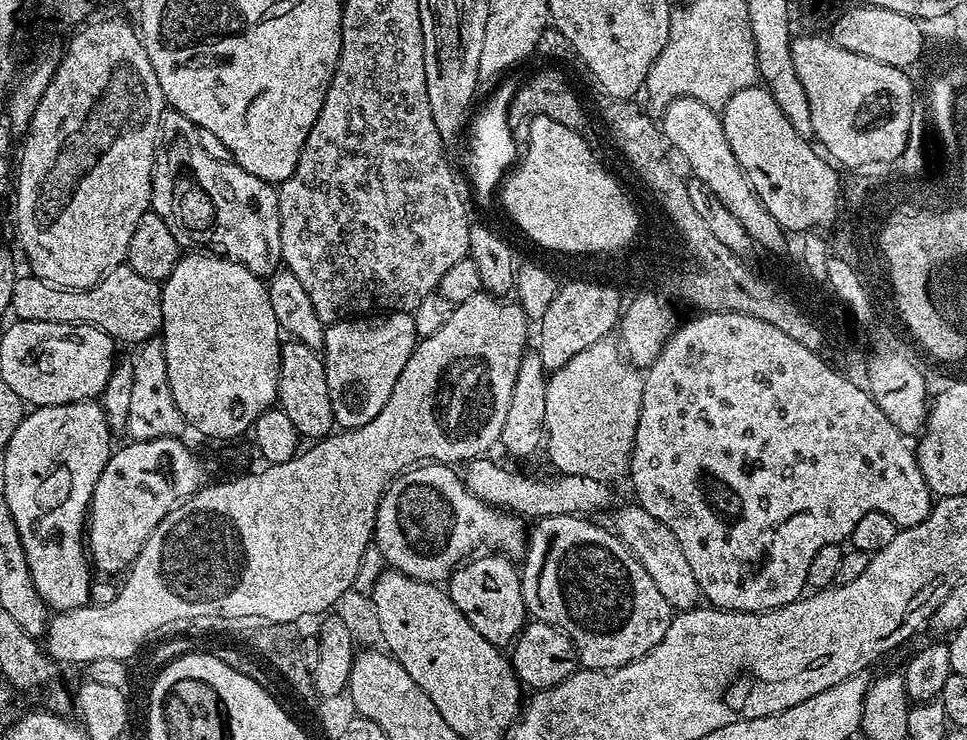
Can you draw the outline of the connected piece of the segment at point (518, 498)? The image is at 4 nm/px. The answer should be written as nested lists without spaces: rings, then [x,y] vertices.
[[[477,458],[463,465],[464,484],[478,498],[482,498],[493,508],[511,512],[521,518],[539,518],[542,516],[574,516],[577,514],[592,514],[603,508],[611,509],[612,492],[605,481],[585,476],[522,476],[510,468],[488,460],[492,458]]]

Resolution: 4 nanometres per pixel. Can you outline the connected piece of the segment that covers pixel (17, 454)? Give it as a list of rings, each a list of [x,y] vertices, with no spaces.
[[[75,400],[69,404],[33,407],[22,418],[18,430],[14,430],[14,438],[10,438],[2,453],[2,494],[6,498],[6,506],[10,506],[14,526],[18,526],[18,538],[22,540],[22,550],[30,578],[34,580],[34,590],[38,590],[49,609],[56,612],[81,608],[83,604],[89,603],[92,594],[94,572],[86,547],[86,521],[94,486],[98,486],[98,478],[102,478],[102,470],[114,451],[112,437],[114,432],[107,424],[102,404],[96,400]]]

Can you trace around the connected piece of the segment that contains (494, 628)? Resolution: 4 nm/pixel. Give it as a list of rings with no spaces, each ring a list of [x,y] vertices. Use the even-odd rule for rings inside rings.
[[[480,554],[471,562],[461,564],[446,581],[447,594],[454,606],[466,614],[466,622],[470,622],[486,642],[497,646],[511,645],[526,623],[520,573],[517,565],[512,564],[515,563],[503,554]]]

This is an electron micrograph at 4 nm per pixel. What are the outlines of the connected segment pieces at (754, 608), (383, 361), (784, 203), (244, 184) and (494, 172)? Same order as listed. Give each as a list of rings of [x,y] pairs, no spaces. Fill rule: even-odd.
[[[705,312],[693,316],[693,320],[673,331],[658,358],[643,373],[642,410],[632,447],[630,477],[636,491],[635,503],[644,508],[646,514],[658,518],[658,522],[666,525],[674,538],[678,538],[678,546],[682,546],[682,554],[686,554],[690,570],[694,570],[701,597],[711,607],[727,612],[769,612],[786,606],[805,595],[814,554],[818,554],[822,546],[843,545],[866,514],[881,512],[900,528],[909,528],[918,526],[918,522],[932,513],[934,495],[919,469],[913,445],[904,441],[907,440],[905,433],[899,432],[894,422],[882,414],[875,400],[861,385],[860,389],[854,381],[835,372],[819,351],[807,349],[761,318],[738,312]]]
[[[410,312],[365,314],[325,327],[322,355],[326,386],[330,386],[330,406],[334,406],[334,418],[341,429],[366,426],[378,418],[378,410],[386,406],[398,374],[416,349],[416,318]]]
[[[753,86],[738,90],[738,94],[734,94],[722,109],[722,119],[730,150],[734,150],[734,158],[738,158],[738,166],[742,166],[752,190],[758,194],[762,206],[770,210],[774,222],[781,224],[789,233],[804,234],[812,230],[808,228],[827,229],[837,219],[842,191],[840,177],[826,166],[815,147],[811,143],[808,145],[809,141],[794,130],[766,87]]]
[[[175,110],[165,111],[162,121],[150,208],[170,226],[170,234],[178,238],[181,249],[191,249],[193,240],[204,247],[201,249],[223,254],[261,278],[281,263],[277,189],[232,160],[210,158],[198,143],[196,124]]]
[[[505,77],[499,81],[486,102],[475,111],[466,130],[465,142],[468,146],[466,156],[466,172],[472,186],[476,202],[480,206],[493,204],[495,194],[509,170],[515,165],[518,155],[515,140],[513,140],[513,127],[510,125],[511,102],[519,89],[519,79]]]

